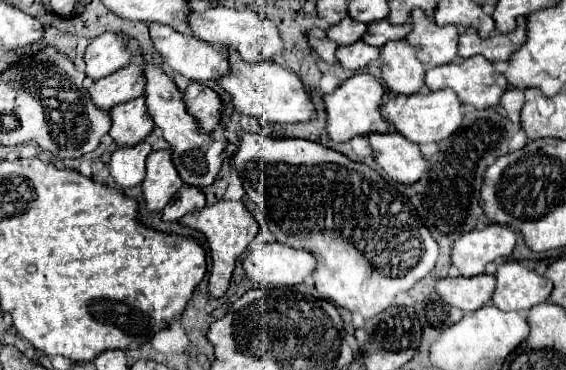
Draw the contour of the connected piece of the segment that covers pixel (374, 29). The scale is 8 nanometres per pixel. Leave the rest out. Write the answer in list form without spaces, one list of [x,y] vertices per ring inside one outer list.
[[[389,20],[373,22],[373,24],[369,24],[369,32],[365,32],[365,42],[381,48],[381,46],[385,46],[389,40],[403,40],[411,30],[413,30],[411,24],[395,26],[395,24],[391,24]]]

